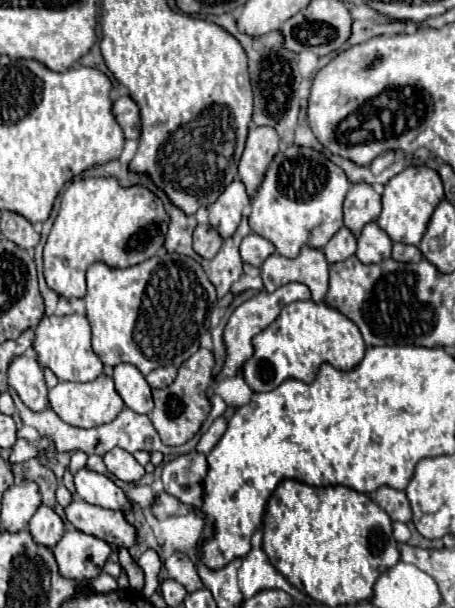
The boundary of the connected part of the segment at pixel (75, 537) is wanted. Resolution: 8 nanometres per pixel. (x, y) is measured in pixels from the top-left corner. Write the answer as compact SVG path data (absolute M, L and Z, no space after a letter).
M70 529L56 543L54 555L64 577L88 581L102 573L104 563L112 555L112 547L104 539Z

